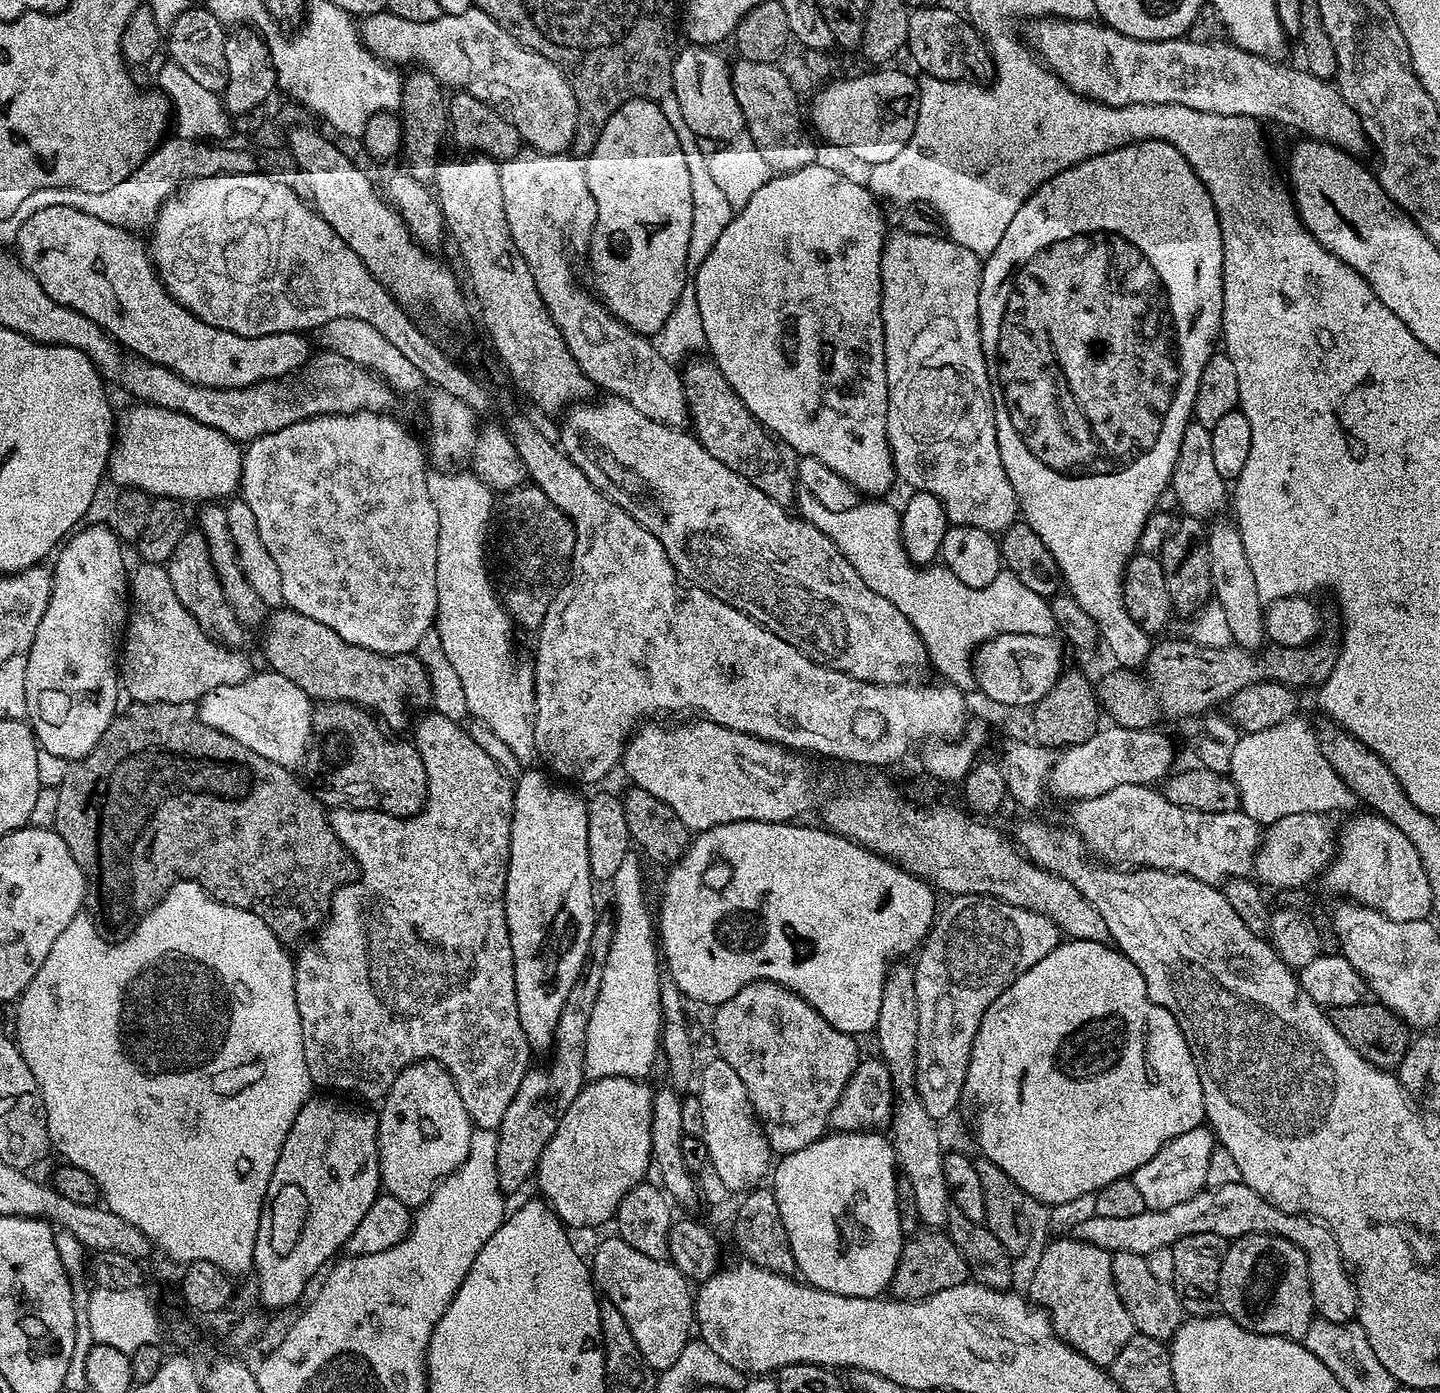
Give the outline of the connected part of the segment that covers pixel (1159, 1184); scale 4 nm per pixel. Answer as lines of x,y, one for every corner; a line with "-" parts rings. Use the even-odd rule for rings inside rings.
1201,1126
1186,1130
1186,1134
1178,1134
1178,1138
1166,1142
1166,1146
1162,1146
1162,1150
1158,1150
1158,1154
1146,1162
1146,1166
1133,1172
1130,1179
1142,1193
1148,1211
1170,1210
1172,1206
1178,1206
1180,1202
1186,1202
1205,1191
1212,1152
1217,1147
1218,1141
1211,1128

